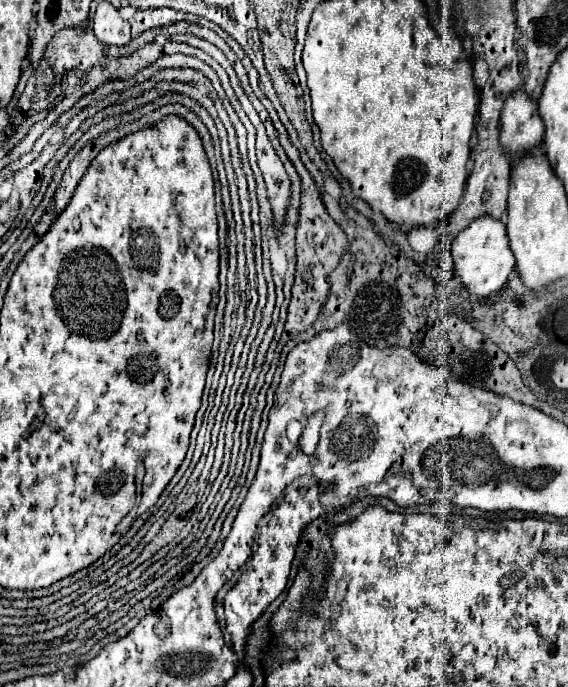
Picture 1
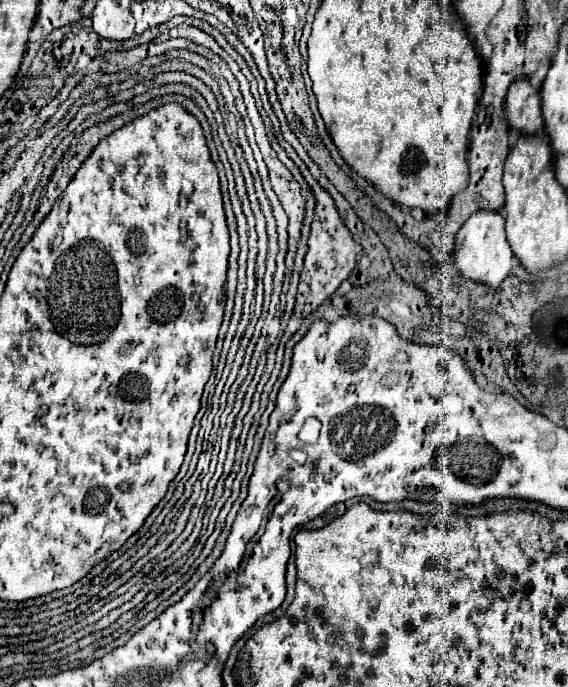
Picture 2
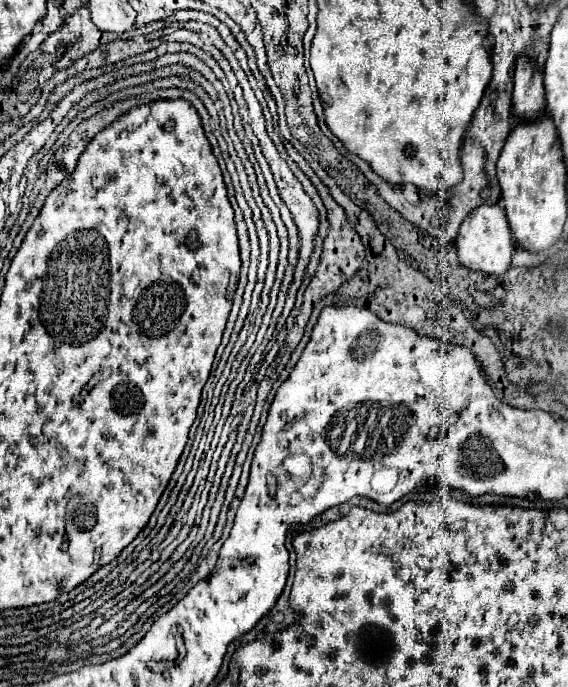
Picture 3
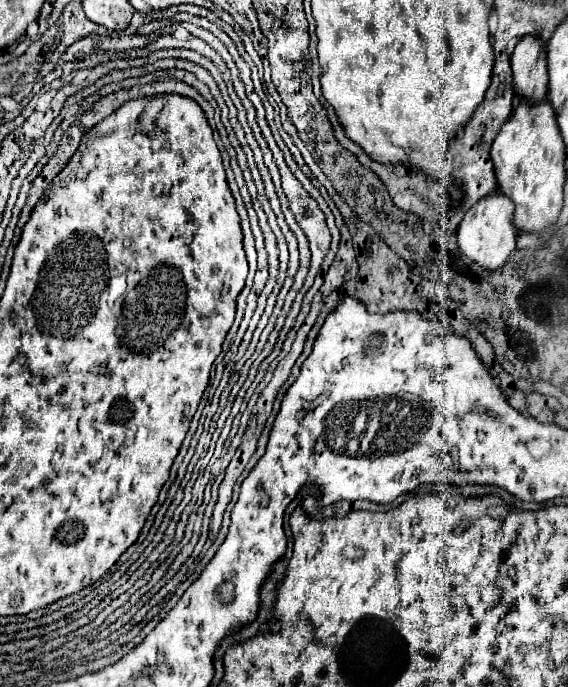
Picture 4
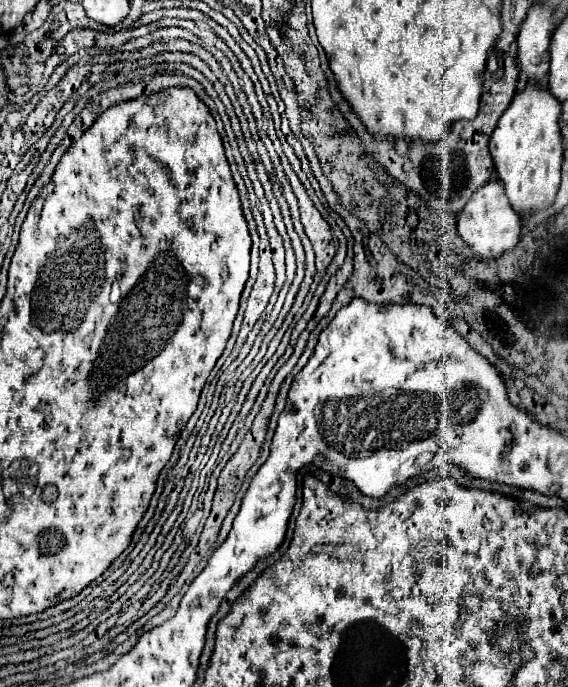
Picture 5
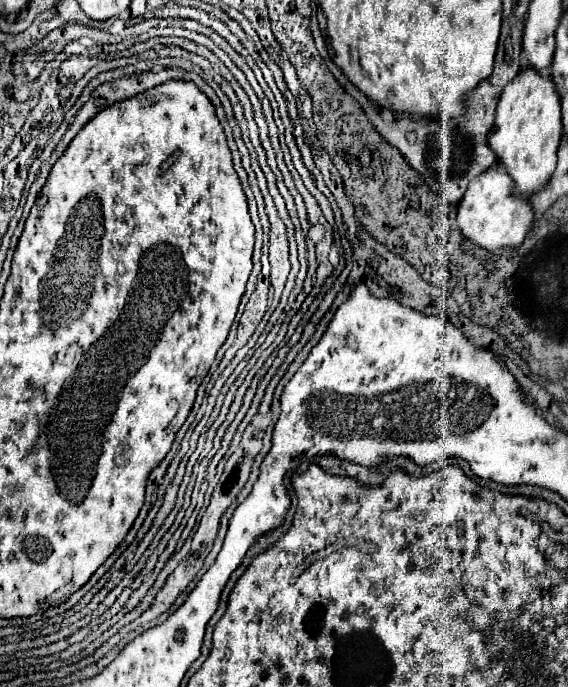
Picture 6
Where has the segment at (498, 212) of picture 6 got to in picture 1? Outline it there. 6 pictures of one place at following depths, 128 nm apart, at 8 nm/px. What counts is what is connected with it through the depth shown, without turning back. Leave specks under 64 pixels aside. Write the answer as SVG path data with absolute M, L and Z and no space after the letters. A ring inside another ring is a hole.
M482 216L480 220L474 220L466 230L462 230L454 244L452 244L452 256L456 266L456 276L460 278L462 286L478 298L490 298L496 296L506 280L508 274L514 270L514 254L508 246L506 226L490 216Z

